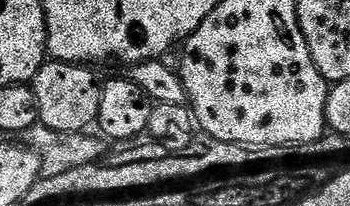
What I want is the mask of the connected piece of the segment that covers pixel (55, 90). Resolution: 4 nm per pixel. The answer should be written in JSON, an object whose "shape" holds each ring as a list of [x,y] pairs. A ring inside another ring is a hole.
{"shape":[[[52,60],[40,67],[38,74],[30,82],[30,86],[34,90],[34,98],[38,98],[38,114],[43,127],[59,132],[84,132],[91,129],[88,127],[96,124],[102,80],[101,77],[96,77],[92,71],[91,67],[82,64],[63,64],[61,60]]]}

